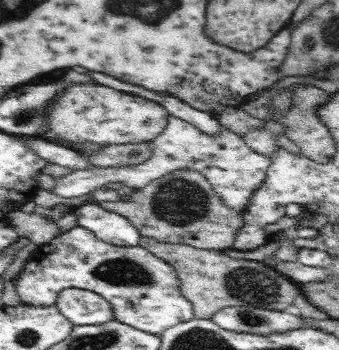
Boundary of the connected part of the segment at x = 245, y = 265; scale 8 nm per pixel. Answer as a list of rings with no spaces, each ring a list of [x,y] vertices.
[[[142,236],[139,245],[175,267],[181,281],[181,294],[193,303],[193,312],[197,319],[211,319],[219,310],[245,305],[285,311],[300,292],[296,282],[261,261],[234,258],[223,251],[167,243],[149,236]]]

